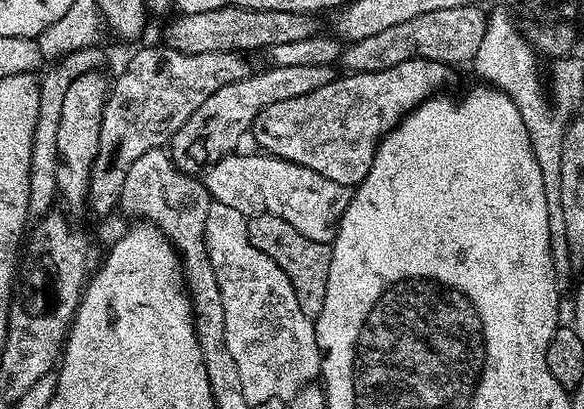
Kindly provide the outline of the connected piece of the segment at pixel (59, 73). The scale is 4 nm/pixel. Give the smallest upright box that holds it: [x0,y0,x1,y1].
[30,46,99,214]

